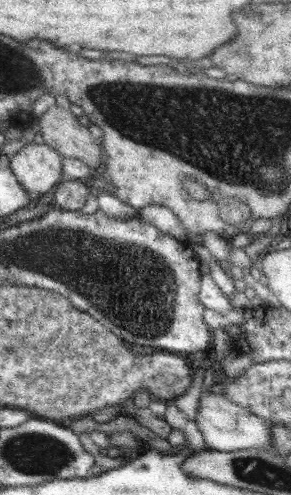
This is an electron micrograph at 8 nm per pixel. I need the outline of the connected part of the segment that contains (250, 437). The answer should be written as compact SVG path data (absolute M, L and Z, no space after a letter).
M213 388L200 394L194 422L208 449L221 452L251 448L263 448L267 451L272 449L267 421L253 415L248 409L234 404L217 389Z

